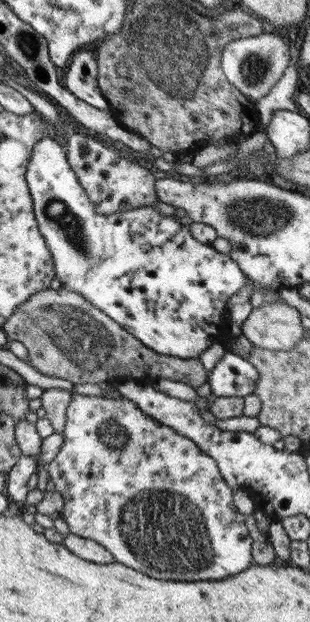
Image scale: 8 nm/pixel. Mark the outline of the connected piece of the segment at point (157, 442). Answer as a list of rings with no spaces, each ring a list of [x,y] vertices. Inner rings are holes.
[[[76,394],[67,407],[64,445],[56,457],[48,463],[47,471],[55,485],[55,490],[66,500],[62,518],[70,531],[77,536],[88,538],[103,545],[115,557],[115,561],[150,577],[168,581],[218,581],[234,576],[250,567],[253,560],[252,540],[246,528],[246,518],[233,500],[233,489],[224,481],[216,462],[206,455],[192,440],[178,434],[171,427],[162,425],[144,413],[133,401],[124,397],[108,399],[100,396]]]

